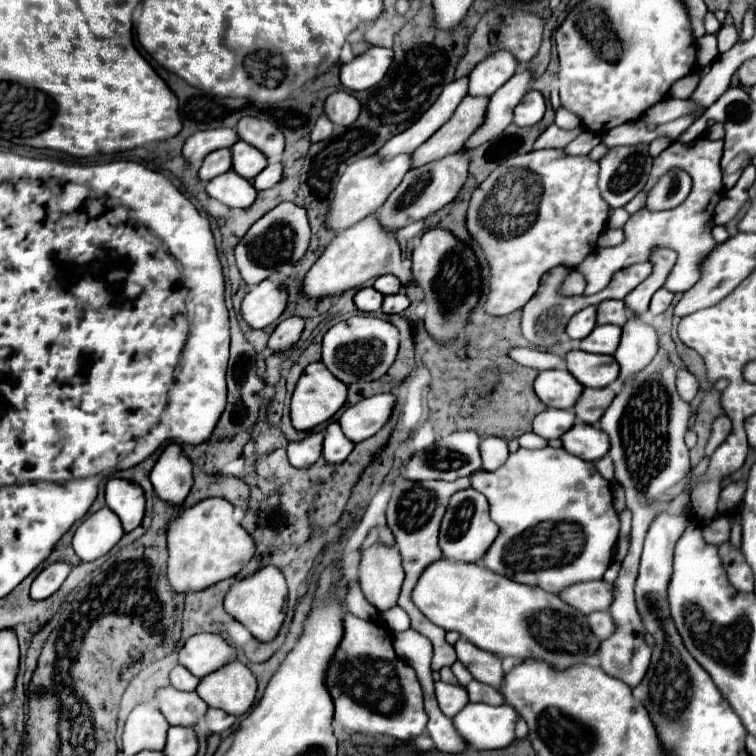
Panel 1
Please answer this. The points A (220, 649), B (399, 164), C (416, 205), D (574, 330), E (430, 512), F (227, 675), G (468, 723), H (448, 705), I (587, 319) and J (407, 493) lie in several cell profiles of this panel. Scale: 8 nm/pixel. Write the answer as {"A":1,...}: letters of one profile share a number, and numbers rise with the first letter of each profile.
{"A":1,"B":2,"C":3,"D":4,"E":5,"F":6,"G":7,"H":8,"I":4,"J":5}

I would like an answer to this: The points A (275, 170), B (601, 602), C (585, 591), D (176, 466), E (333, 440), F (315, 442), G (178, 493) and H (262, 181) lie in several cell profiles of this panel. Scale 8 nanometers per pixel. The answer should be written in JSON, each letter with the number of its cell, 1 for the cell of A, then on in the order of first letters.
{"A":1,"B":2,"C":2,"D":3,"E":4,"F":5,"G":3,"H":1}

